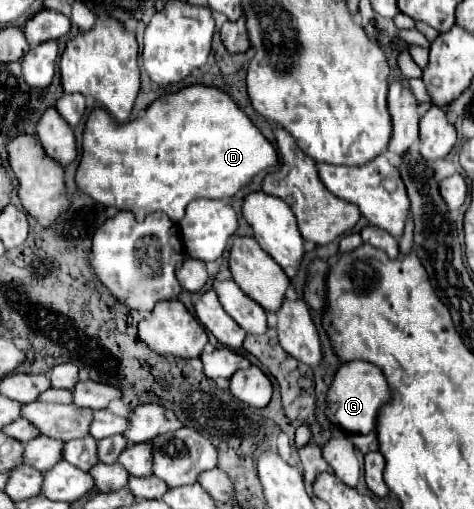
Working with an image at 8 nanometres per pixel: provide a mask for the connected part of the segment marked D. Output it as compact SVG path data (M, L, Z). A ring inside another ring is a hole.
M194 84L174 94L154 100L144 116L132 122L116 122L106 110L94 108L86 120L82 136L82 158L76 168L76 186L104 206L130 210L136 218L144 218L154 210L168 214L172 222L184 216L188 202L196 198L232 198L258 172L274 166L278 160L274 146L250 122L250 118L234 104L234 100L216 88Z

